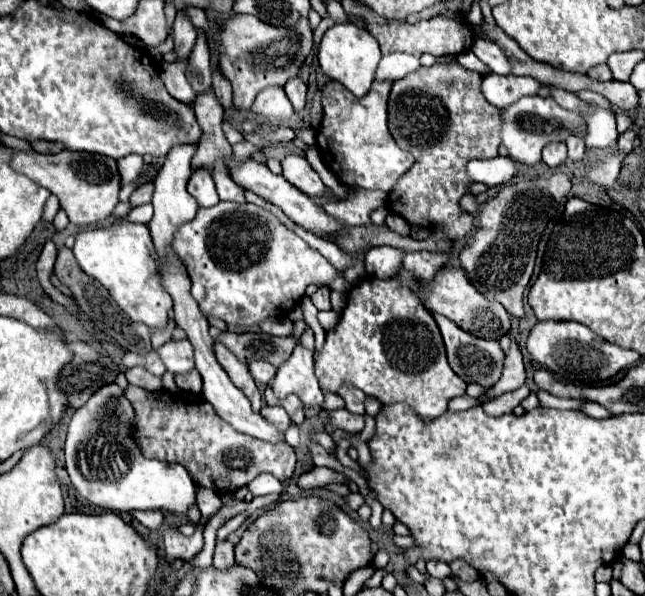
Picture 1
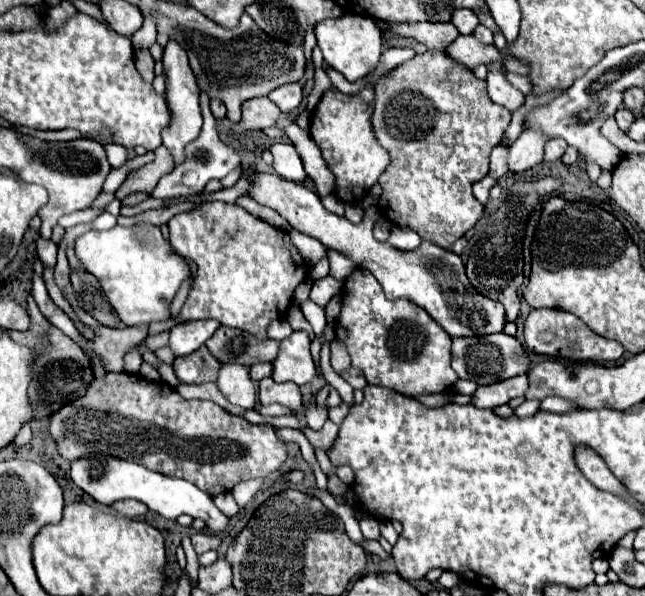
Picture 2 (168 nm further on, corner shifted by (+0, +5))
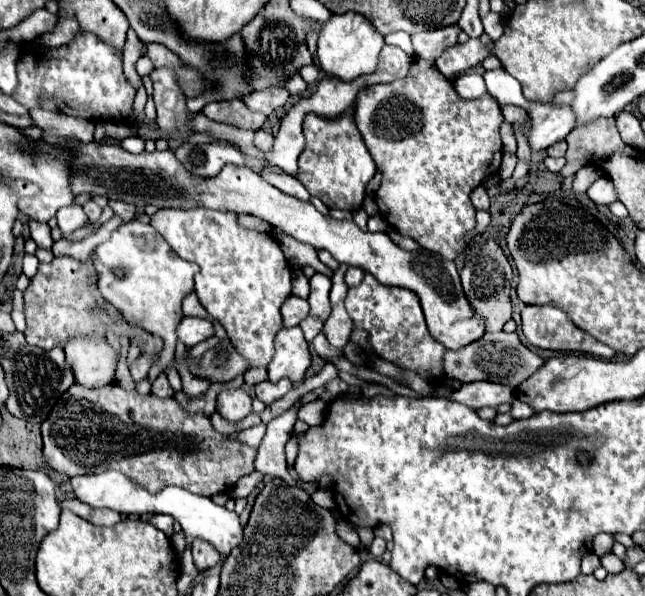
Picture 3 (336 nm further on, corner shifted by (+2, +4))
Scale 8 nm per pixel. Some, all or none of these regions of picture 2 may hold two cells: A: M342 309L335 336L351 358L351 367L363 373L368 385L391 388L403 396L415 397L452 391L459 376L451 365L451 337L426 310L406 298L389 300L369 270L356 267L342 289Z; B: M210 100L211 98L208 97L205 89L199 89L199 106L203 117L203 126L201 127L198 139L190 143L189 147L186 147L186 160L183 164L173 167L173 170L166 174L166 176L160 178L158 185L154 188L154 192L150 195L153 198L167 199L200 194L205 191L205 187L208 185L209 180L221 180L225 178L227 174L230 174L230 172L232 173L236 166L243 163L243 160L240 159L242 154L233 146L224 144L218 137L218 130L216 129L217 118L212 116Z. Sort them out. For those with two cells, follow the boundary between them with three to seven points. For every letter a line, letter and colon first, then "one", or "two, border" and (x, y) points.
A: one
B: one

